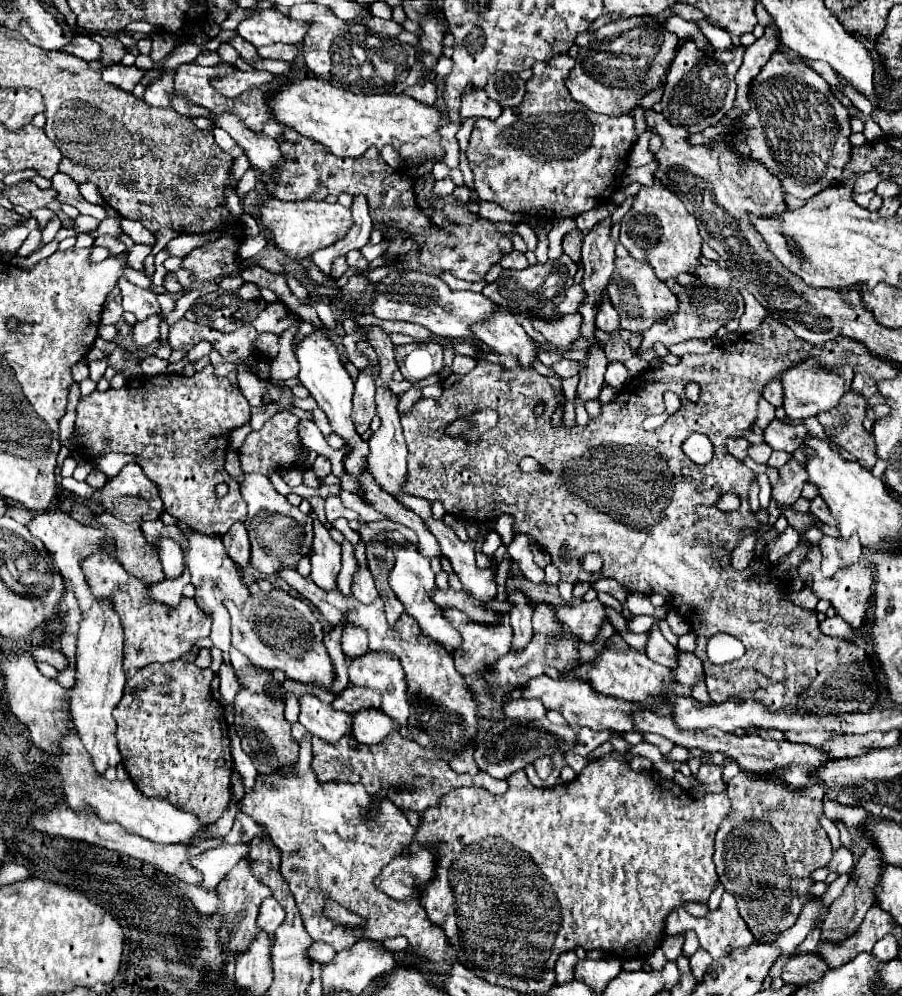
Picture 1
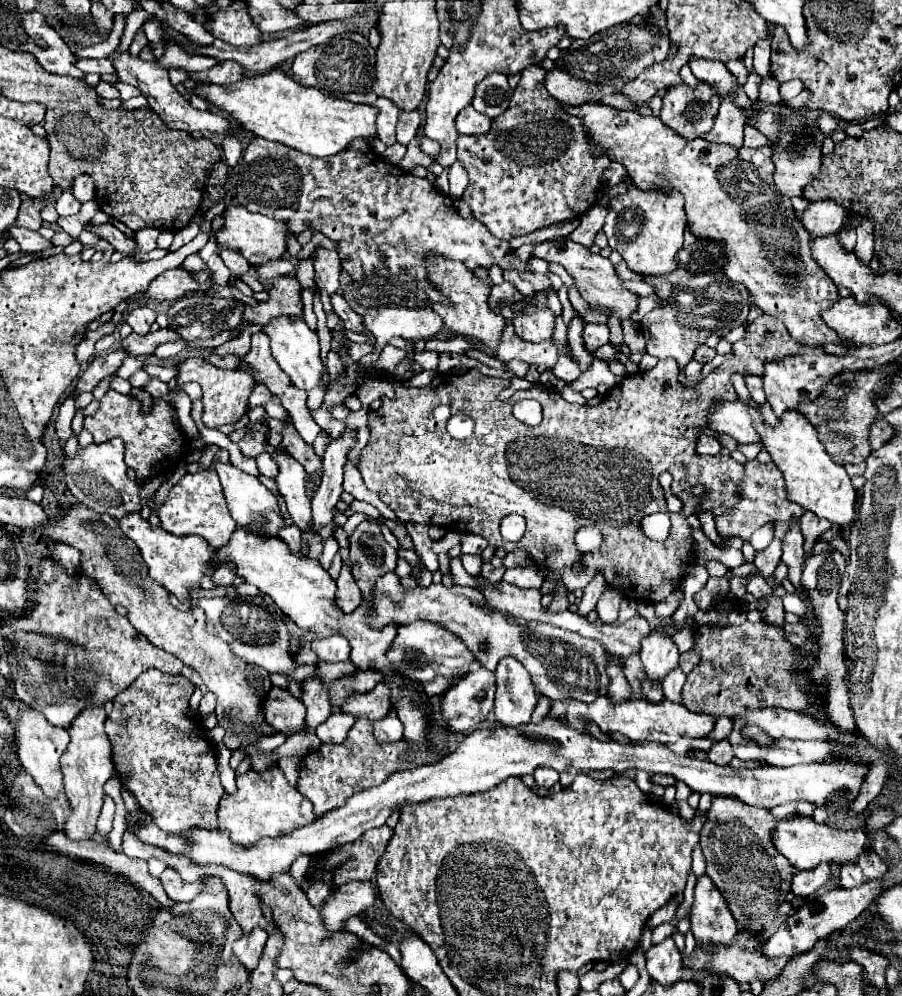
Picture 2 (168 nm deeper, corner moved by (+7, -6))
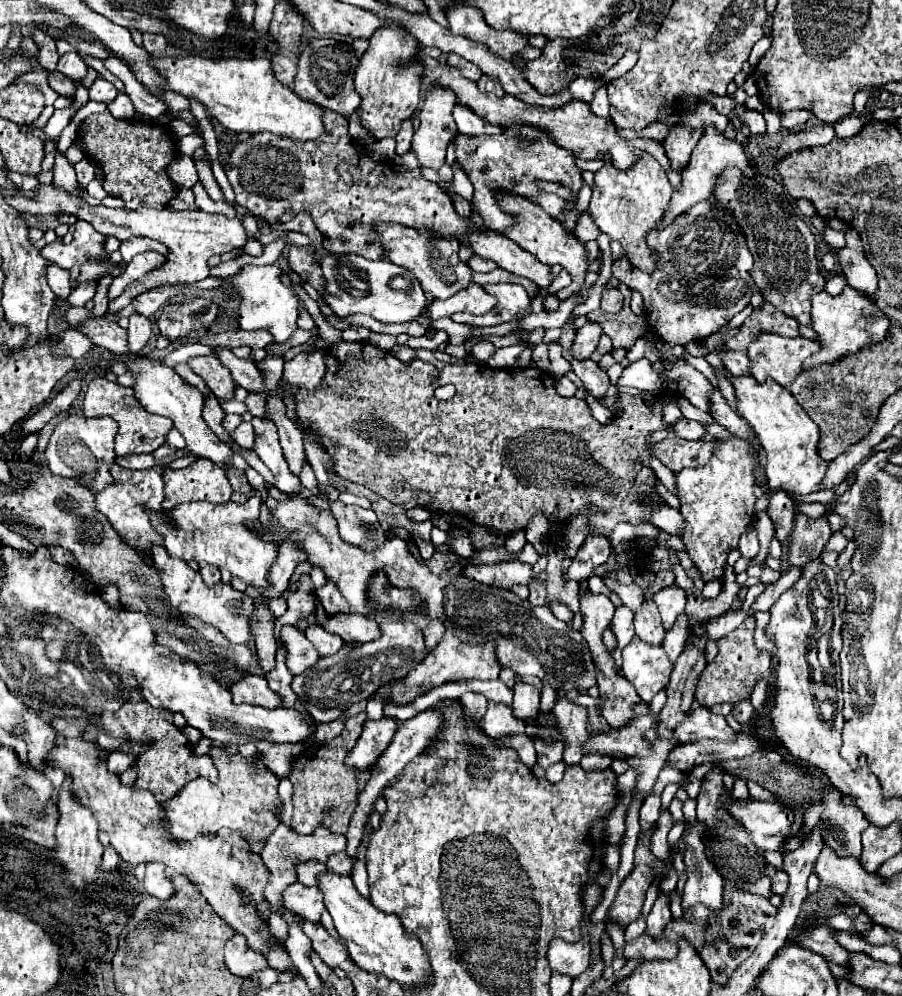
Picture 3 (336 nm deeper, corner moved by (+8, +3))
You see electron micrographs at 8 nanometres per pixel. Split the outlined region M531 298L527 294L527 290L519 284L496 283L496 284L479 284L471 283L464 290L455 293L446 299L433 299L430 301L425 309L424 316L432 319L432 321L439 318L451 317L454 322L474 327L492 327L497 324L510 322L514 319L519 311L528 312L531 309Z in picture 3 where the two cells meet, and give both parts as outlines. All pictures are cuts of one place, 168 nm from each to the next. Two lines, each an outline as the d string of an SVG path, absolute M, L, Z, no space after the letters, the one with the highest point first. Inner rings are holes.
M496 283L481 286L483 293L494 295L496 304L484 315L457 314L451 318L454 322L474 327L492 327L497 324L510 322L519 311L528 312L531 309L531 298L527 290L519 284Z
M471 283L466 289L449 298L430 298L424 316L435 321L457 314L484 315L492 310L496 302L494 295L483 293L483 288L479 284Z

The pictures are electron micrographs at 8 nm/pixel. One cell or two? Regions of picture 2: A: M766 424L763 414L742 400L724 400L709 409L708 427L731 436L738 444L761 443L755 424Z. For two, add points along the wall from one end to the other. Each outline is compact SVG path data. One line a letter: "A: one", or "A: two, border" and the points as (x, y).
A: one

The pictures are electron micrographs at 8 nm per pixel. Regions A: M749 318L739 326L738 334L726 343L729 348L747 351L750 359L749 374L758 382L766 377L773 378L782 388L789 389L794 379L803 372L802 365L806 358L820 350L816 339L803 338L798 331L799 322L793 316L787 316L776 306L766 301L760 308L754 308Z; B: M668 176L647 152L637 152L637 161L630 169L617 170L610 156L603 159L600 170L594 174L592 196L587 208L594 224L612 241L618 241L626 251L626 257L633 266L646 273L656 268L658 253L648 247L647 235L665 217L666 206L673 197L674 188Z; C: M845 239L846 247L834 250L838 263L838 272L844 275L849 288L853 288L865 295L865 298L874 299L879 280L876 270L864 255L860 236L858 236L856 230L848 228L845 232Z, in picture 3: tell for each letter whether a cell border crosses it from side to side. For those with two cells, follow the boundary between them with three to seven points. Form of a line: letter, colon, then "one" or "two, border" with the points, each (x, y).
A: two, border (800, 335), (785, 336), (762, 331), (746, 347), (747, 350)
B: one
C: one

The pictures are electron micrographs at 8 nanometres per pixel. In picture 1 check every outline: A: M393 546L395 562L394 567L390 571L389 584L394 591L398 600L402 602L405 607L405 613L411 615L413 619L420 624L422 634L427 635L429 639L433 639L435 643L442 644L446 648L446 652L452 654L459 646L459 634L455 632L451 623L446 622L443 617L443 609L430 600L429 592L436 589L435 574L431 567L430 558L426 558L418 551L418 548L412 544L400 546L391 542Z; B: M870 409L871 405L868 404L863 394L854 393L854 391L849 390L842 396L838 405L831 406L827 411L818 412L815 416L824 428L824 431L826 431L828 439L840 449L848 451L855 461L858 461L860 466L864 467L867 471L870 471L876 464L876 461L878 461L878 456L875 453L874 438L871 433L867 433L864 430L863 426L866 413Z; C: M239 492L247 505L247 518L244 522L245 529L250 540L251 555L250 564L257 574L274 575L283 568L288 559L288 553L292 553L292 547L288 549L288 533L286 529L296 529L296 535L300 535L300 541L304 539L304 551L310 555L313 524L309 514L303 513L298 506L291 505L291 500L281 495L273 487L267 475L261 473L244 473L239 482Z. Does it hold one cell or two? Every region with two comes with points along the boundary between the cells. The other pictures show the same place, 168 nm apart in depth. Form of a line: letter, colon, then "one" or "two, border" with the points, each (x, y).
A: one
B: one
C: one

